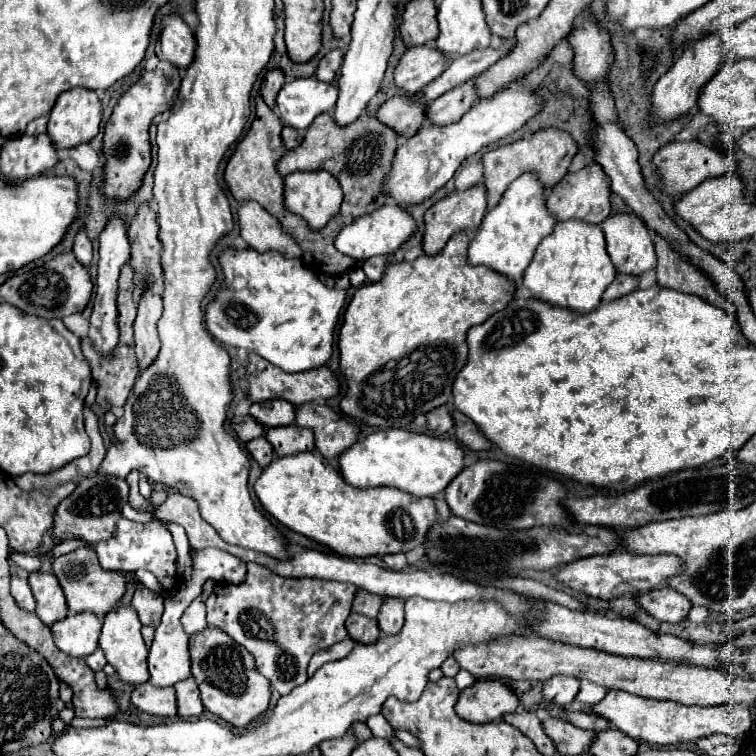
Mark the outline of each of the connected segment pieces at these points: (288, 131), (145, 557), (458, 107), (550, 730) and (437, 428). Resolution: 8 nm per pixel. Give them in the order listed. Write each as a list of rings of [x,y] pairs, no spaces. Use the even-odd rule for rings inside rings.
[[[284,127],[282,129],[282,141],[284,141],[286,149],[294,149],[302,141],[302,135],[292,127]]]
[[[120,519],[114,537],[110,537],[108,541],[100,541],[96,545],[96,551],[98,551],[100,565],[104,569],[124,571],[124,573],[134,573],[136,569],[146,569],[146,571],[156,575],[158,583],[166,591],[172,591],[180,585],[180,577],[178,577],[178,571],[176,571],[176,547],[174,547],[172,535],[158,521],[136,523],[136,521]],[[120,553],[124,553],[124,555],[120,555]]]
[[[474,79],[446,91],[444,95],[440,95],[438,99],[434,99],[428,107],[428,123],[434,125],[448,125],[454,123],[456,119],[460,119],[478,99],[476,93],[476,83]]]
[[[546,717],[542,721],[542,727],[546,731],[546,735],[554,741],[556,751],[560,755],[578,755],[584,753],[588,749],[588,745],[594,739],[594,731],[586,731],[580,729],[568,721],[562,721],[558,717]]]
[[[448,405],[444,407],[436,407],[436,411],[430,411],[428,413],[428,427],[434,431],[434,433],[446,433],[454,427],[454,419],[450,415],[450,409]]]

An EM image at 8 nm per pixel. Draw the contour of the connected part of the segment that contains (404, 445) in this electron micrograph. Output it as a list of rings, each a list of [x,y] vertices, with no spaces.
[[[404,429],[376,431],[348,449],[340,461],[340,471],[352,487],[396,487],[416,497],[434,497],[464,469],[464,451],[458,441],[412,433]]]

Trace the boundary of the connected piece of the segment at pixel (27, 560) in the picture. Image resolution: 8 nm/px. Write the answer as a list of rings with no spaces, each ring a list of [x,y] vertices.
[[[10,549],[10,551],[8,551],[8,559],[14,561],[16,565],[20,565],[22,569],[26,569],[28,573],[40,569],[40,559],[34,557],[34,555],[28,555],[28,553],[16,553],[16,551]]]

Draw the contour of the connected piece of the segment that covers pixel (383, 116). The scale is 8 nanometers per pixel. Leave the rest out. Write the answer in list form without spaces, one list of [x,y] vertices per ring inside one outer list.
[[[416,93],[412,95],[398,95],[398,97],[392,97],[388,99],[380,111],[378,111],[378,119],[396,129],[398,135],[406,135],[406,137],[412,137],[424,123],[426,119],[426,107],[428,103],[420,101],[420,99],[414,99]]]

